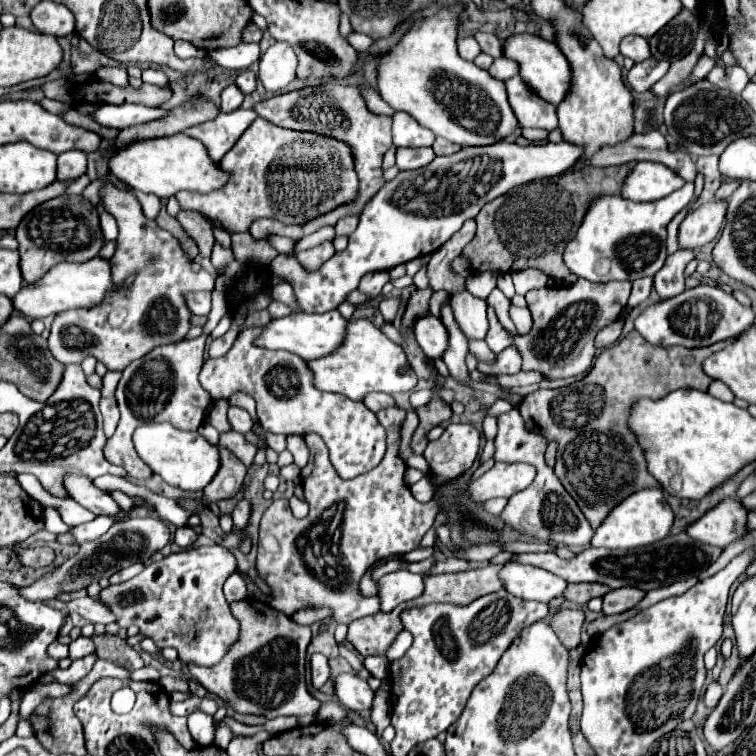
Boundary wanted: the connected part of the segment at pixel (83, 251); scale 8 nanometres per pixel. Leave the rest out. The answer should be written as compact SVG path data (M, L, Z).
M82 194L52 198L28 212L16 228L16 240L20 244L18 252L22 276L28 284L36 284L52 266L60 262L86 262L98 256L106 242L94 204Z

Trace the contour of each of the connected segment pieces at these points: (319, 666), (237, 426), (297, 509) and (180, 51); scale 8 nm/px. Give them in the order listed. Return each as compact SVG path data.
M312 654L310 658L310 668L312 668L312 686L322 688L326 680L330 678L330 664L324 654Z
M230 406L230 410L228 410L228 422L230 422L232 430L240 432L240 434L250 432L252 426L254 426L250 414L246 410L242 410L242 408L236 408L236 406Z
M292 496L292 498L290 498L290 508L292 508L292 514L294 514L296 518L304 518L304 516L308 514L308 504L306 504L306 500L302 500L302 498Z
M184 40L175 41L174 52L182 59L202 58L205 54L204 52L198 52L198 49L193 44Z

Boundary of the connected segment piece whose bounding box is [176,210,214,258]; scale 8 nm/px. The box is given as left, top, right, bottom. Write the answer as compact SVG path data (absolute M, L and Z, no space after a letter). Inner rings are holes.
M182 210L176 220L182 224L182 228L188 232L190 238L194 238L194 242L198 244L200 256L202 258L210 258L212 246L214 246L214 236L210 232L210 226L202 220L202 216L198 212L186 212Z

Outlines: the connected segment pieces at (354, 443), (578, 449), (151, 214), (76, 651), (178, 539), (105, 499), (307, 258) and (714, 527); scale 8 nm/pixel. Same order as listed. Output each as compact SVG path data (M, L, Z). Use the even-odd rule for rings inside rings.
M264 326L244 328L228 354L208 358L200 372L202 388L212 400L228 400L236 392L246 392L256 400L258 420L274 434L320 434L330 450L330 460L342 478L354 478L374 468L386 452L386 432L376 414L364 404L346 396L326 394L314 386L314 372L306 360L286 350L268 350L254 344Z
M632 330L618 344L606 348L582 380L556 390L536 390L522 400L518 410L526 426L534 432L542 432L548 442L558 442L554 472L594 530L630 494L642 488L662 488L648 472L646 454L628 426L634 402L640 398L658 400L658 396L664 398L680 388L708 390L712 378L704 374L702 362L730 342L734 340L730 338L708 348L692 350L678 346L654 348Z
M129 189L129 191L139 200L144 215L149 219L155 219L158 210L160 210L160 200L158 200L158 196L154 196L154 194L144 194L144 192L134 189Z
M80 636L78 640L74 640L74 642L70 644L70 660L84 658L84 656L92 654L94 650L96 650L94 640L92 640L92 638L84 638L84 636Z
M178 526L176 532L174 532L174 542L180 546L180 548L188 548L196 542L196 530L190 528L190 526Z
M66 476L66 490L78 504L88 508L96 516L116 518L122 512L120 506L112 500L112 496L98 490L86 476Z
M324 242L320 244L318 248L310 248L310 250L304 250L304 252L296 252L296 258L298 262L302 264L302 268L306 268L308 272L314 272L318 270L328 258L334 256L334 246L332 242Z
M724 500L710 512L706 512L698 522L694 522L686 534L692 540L726 548L732 542L750 534L748 530L748 510L742 508L738 500Z

